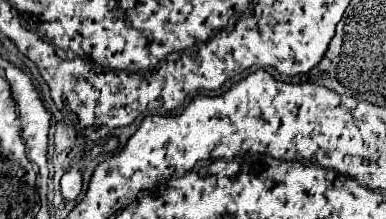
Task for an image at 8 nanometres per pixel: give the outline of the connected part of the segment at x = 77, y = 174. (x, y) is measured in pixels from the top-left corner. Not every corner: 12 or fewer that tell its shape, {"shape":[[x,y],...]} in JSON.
{"shape":[[71,169],[61,177],[65,199],[77,199],[83,189],[83,175]]}

